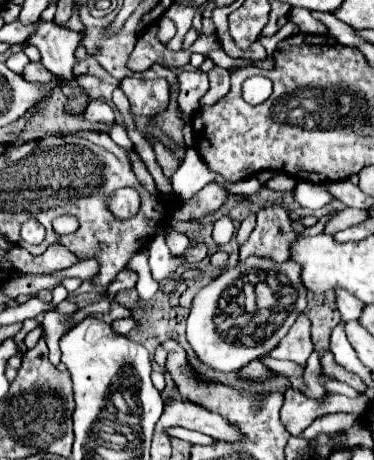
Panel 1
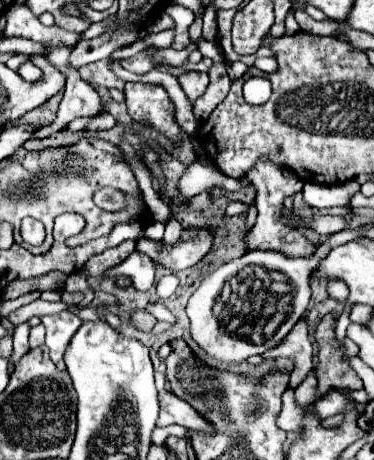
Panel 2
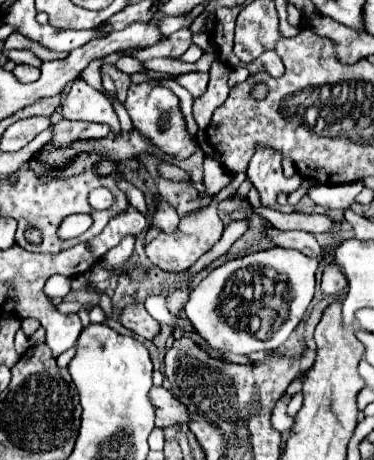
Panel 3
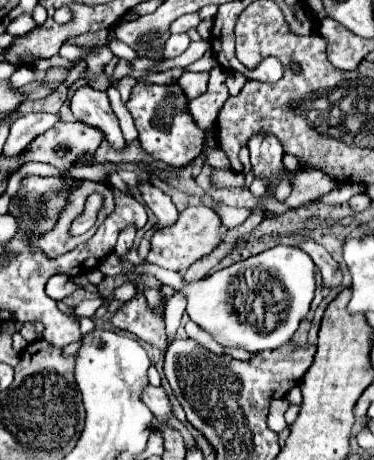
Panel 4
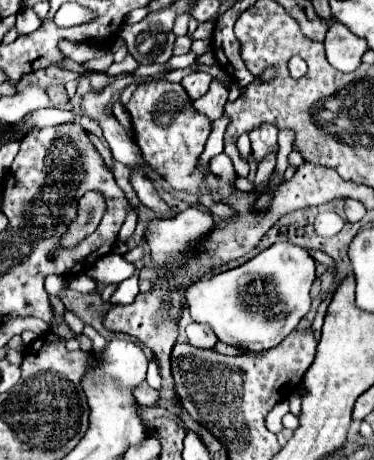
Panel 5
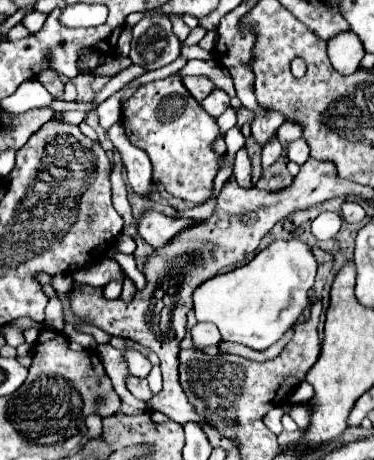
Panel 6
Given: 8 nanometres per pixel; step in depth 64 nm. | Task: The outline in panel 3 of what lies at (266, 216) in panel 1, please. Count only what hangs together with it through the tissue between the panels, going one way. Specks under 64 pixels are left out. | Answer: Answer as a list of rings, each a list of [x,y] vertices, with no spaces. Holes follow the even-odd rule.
[[[256,146],[254,156],[248,164],[248,178],[258,188],[262,206],[268,208],[276,204],[276,196],[280,192],[294,192],[302,184],[302,178],[298,174],[292,178],[284,176],[280,152],[268,146]],[[268,228],[268,236],[274,242],[274,246],[282,246],[282,248],[294,248],[306,256],[320,256],[322,254],[322,246],[318,244],[318,240],[308,234],[308,232],[284,232],[284,230],[276,230],[276,228]]]

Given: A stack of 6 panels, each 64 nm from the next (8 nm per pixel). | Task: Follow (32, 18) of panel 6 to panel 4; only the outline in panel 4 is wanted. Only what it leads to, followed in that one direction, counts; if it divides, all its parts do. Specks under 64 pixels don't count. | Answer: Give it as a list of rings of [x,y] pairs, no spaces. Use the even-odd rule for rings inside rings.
[[[20,14],[20,16],[8,26],[8,32],[10,32],[12,36],[24,36],[24,34],[28,34],[28,32],[34,30],[34,28],[36,28],[36,22],[34,22],[32,14]]]

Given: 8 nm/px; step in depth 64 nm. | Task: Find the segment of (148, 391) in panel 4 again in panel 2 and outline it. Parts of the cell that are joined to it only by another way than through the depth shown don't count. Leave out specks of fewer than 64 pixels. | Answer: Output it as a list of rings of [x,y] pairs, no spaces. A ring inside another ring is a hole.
[[[160,390],[158,400],[160,400],[160,416],[158,416],[160,428],[170,426],[170,424],[180,424],[190,430],[206,430],[206,432],[208,428],[212,428],[194,408],[190,408],[190,404],[186,404],[172,392]]]

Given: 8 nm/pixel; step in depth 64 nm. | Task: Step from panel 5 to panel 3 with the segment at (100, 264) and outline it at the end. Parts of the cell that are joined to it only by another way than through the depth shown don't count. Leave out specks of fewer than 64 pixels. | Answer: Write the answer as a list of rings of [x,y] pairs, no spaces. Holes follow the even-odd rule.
[[[270,248],[262,252],[248,254],[244,258],[236,258],[226,262],[220,268],[214,268],[196,288],[190,292],[190,300],[186,304],[186,316],[194,324],[198,336],[206,342],[212,352],[228,352],[228,354],[250,354],[256,350],[276,350],[282,346],[298,322],[304,318],[306,308],[314,296],[314,274],[320,266],[320,260],[312,260],[296,250],[288,248]]]

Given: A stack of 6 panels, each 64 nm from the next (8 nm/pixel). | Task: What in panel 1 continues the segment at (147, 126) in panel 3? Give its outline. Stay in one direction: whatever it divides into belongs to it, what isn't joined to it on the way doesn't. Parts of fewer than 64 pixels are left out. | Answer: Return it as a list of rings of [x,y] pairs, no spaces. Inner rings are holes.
[[[124,78],[120,88],[130,100],[132,114],[156,116],[156,114],[166,112],[168,108],[168,82],[166,80]]]

